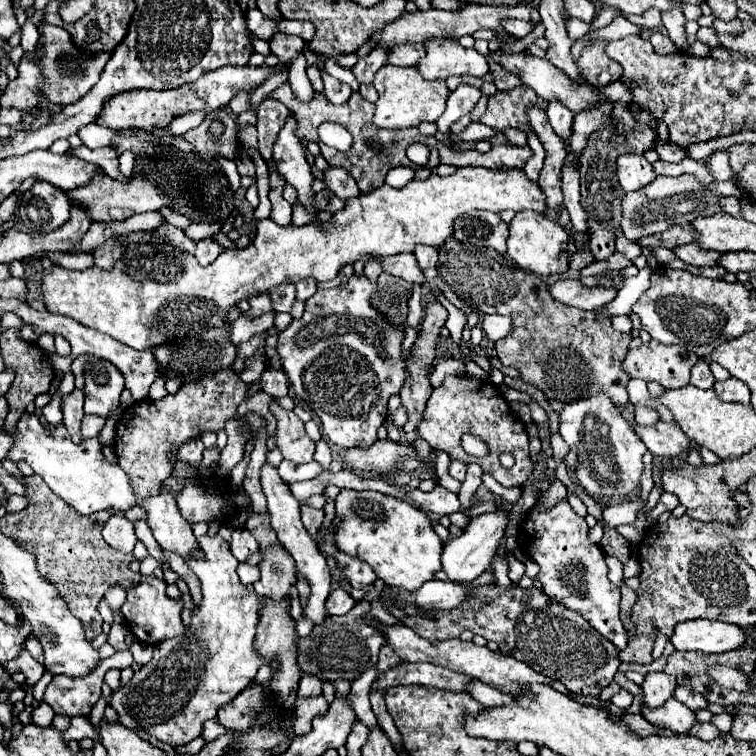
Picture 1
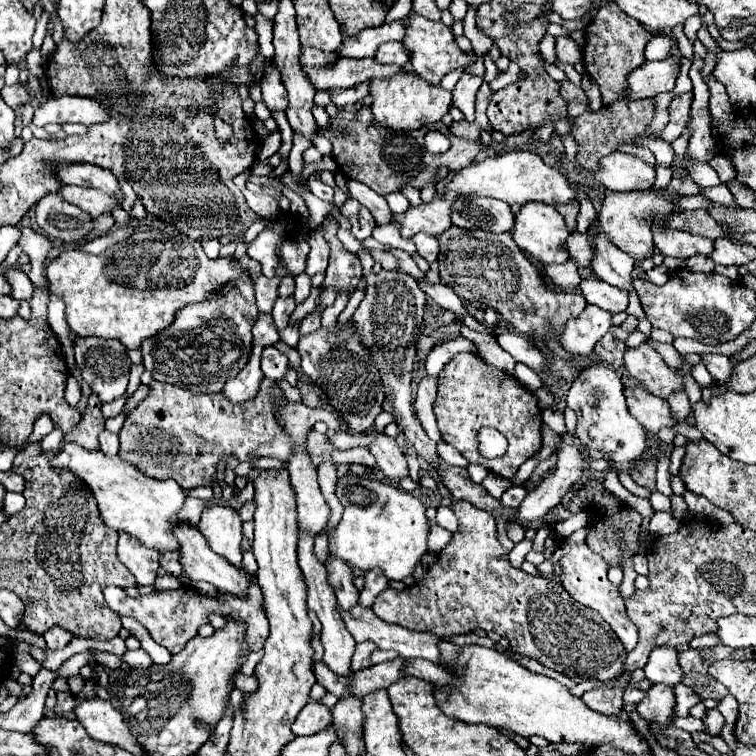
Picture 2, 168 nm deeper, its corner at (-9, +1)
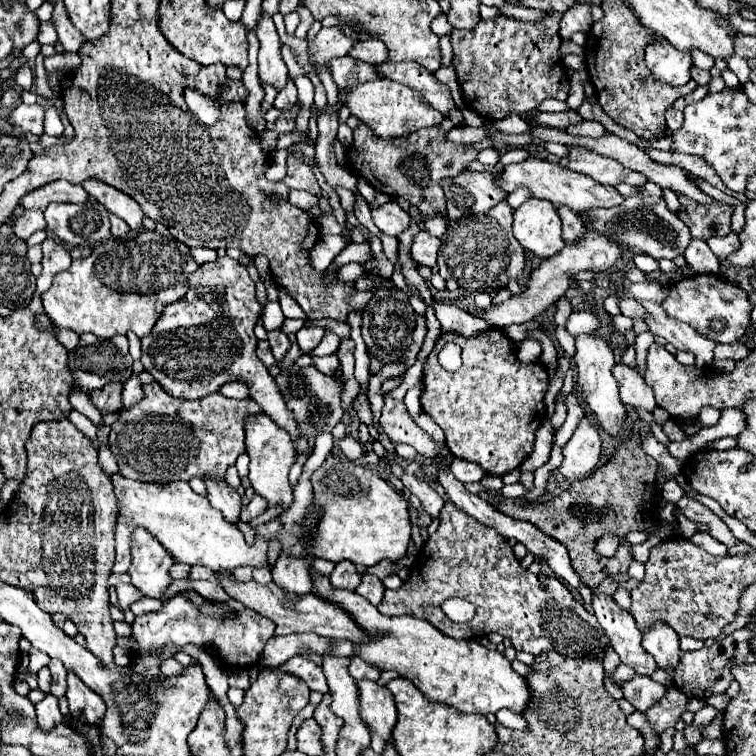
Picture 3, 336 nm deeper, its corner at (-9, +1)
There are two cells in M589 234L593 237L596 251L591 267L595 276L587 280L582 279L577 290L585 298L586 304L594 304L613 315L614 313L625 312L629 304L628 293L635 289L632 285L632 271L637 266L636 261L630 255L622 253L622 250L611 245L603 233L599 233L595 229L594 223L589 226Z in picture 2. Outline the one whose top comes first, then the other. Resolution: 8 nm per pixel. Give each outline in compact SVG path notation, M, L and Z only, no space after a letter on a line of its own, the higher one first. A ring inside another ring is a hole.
M594 223L589 226L589 234L593 237L596 251L591 267L595 277L617 289L632 292L635 289L632 271L637 266L634 258L611 245L603 233L595 229Z
M595 276L587 280L582 279L577 290L585 298L586 304L594 304L613 315L625 312L628 308L629 294L627 292L617 289L607 282L602 282Z

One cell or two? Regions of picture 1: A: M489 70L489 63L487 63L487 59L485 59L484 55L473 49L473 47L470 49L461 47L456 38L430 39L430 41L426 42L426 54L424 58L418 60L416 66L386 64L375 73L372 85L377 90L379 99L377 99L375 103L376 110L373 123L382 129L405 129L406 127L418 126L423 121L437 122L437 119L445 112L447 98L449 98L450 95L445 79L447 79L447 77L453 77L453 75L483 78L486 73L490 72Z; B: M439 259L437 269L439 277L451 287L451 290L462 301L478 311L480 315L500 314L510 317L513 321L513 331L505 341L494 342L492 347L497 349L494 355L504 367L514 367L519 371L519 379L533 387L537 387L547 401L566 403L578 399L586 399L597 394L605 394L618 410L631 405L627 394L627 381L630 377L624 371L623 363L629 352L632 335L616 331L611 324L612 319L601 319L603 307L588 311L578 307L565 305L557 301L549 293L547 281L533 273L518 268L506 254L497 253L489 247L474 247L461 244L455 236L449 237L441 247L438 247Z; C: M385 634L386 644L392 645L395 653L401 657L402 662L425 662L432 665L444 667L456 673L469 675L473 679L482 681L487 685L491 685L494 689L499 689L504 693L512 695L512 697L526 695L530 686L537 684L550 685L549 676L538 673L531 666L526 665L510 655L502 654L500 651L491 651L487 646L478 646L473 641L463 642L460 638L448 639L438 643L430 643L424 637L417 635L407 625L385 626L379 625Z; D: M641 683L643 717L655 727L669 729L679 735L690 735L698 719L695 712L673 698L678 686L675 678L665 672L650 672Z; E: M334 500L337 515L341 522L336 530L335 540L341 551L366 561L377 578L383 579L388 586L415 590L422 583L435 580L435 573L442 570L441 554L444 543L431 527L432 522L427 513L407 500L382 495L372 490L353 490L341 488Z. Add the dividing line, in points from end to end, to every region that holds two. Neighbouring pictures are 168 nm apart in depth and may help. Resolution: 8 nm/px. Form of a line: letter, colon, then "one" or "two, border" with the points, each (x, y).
A: two, border (416, 65), (416, 69), (425, 78), (444, 80)
B: one
C: one
D: two, border (672, 698), (669, 698), (659, 707), (652, 709), (648, 709), (645, 706), (642, 707)
E: one

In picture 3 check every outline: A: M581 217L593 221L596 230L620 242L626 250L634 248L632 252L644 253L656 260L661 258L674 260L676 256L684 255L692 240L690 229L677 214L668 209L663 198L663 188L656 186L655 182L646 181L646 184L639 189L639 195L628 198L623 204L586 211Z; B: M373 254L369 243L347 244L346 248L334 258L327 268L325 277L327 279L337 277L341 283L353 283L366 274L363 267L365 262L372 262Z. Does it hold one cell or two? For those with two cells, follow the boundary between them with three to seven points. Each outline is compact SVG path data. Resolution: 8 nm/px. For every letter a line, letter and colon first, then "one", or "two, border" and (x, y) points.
A: one
B: two, border (362, 265), (358, 261), (349, 261), (336, 275)

